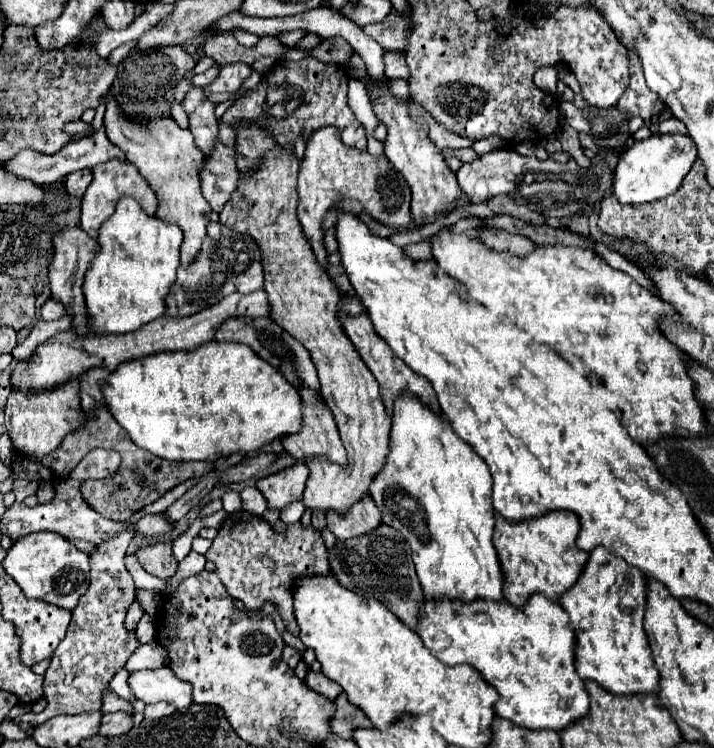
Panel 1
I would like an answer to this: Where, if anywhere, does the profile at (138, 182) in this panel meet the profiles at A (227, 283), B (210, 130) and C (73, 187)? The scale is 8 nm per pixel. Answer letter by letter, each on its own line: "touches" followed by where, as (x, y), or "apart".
A: apart
B: apart
C: touches (90, 183)

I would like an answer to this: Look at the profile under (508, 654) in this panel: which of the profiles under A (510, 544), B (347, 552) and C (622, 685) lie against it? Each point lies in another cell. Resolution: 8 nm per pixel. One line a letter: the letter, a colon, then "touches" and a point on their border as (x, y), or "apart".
A: touches (529, 599)
B: touches (420, 615)
C: touches (575, 640)

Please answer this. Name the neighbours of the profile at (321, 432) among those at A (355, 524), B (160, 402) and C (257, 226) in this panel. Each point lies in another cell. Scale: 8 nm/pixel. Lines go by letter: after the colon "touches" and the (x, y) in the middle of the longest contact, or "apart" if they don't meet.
A: apart
B: touches (302, 421)
C: touches (338, 434)

